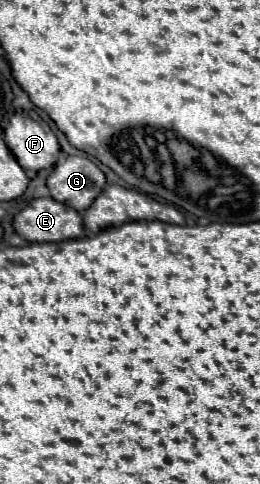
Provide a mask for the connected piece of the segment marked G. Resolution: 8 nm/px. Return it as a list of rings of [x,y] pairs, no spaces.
[[[67,157],[65,163],[59,163],[53,167],[49,179],[47,179],[47,187],[51,191],[51,197],[55,201],[67,203],[73,209],[77,209],[79,213],[83,213],[99,195],[99,191],[103,191],[105,187],[105,173],[87,157]]]

